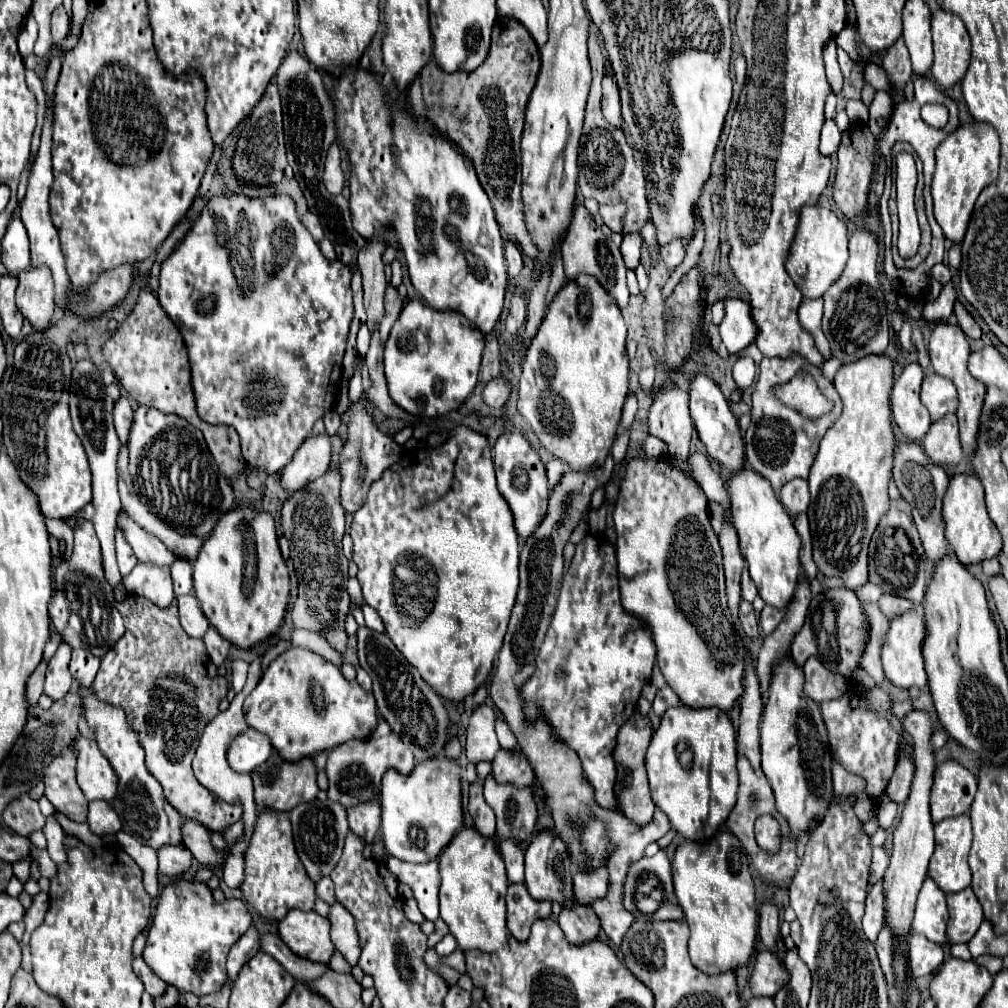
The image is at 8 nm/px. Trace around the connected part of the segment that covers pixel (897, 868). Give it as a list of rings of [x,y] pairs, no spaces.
[[[912,711],[904,719],[904,729],[906,733],[914,739],[914,781],[910,789],[910,797],[904,803],[904,811],[900,817],[900,823],[894,829],[894,847],[890,855],[890,867],[884,873],[884,883],[886,883],[886,895],[888,895],[888,917],[886,925],[894,929],[896,935],[900,935],[904,941],[910,937],[910,923],[914,917],[914,901],[916,895],[922,887],[922,881],[926,879],[926,869],[934,851],[934,823],[930,819],[930,809],[928,809],[928,797],[930,797],[930,785],[932,785],[932,773],[934,773],[934,751],[932,751],[932,717],[928,711]]]

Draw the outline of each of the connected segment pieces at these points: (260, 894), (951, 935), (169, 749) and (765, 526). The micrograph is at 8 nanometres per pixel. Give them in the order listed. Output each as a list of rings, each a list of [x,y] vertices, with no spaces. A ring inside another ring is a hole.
[[[272,809],[260,813],[254,833],[250,837],[250,845],[244,853],[244,861],[246,861],[246,877],[240,889],[246,903],[252,905],[260,915],[278,921],[290,909],[302,909],[302,911],[314,909],[316,885],[314,881],[310,881],[294,849],[288,813],[280,813]]]
[[[970,887],[962,889],[962,893],[948,893],[946,901],[950,913],[946,933],[950,943],[968,943],[984,921],[980,901],[974,897]]]
[[[130,595],[116,607],[124,617],[126,633],[102,657],[92,691],[98,699],[126,709],[128,723],[138,733],[140,745],[146,751],[146,767],[164,787],[164,795],[170,805],[182,817],[200,821],[208,831],[222,833],[242,817],[242,809],[208,793],[194,777],[190,763],[204,727],[218,715],[218,703],[226,697],[228,683],[212,669],[202,639],[190,639],[182,631],[178,623],[178,607],[160,609],[136,595]],[[160,651],[174,651],[174,665],[166,665],[166,669],[162,669],[162,677],[154,677],[154,669],[146,667],[146,661],[142,659],[156,659]]]
[[[742,469],[728,475],[728,493],[732,501],[732,523],[740,537],[740,549],[748,563],[750,575],[766,605],[784,609],[798,585],[800,575],[800,537],[792,525],[790,515],[778,501],[770,483],[752,469]]]

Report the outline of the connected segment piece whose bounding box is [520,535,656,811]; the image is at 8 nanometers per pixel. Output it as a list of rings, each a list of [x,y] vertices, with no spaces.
[[[588,535],[584,537],[578,545],[576,545],[576,555],[564,575],[564,581],[562,581],[562,587],[560,587],[560,595],[558,595],[558,601],[556,601],[556,609],[554,609],[554,615],[552,615],[552,621],[550,621],[550,627],[546,631],[546,637],[544,637],[544,643],[536,655],[536,673],[524,681],[524,685],[520,687],[520,697],[522,697],[522,709],[524,709],[524,717],[528,723],[536,723],[538,719],[546,721],[550,725],[550,729],[556,733],[556,739],[562,741],[564,745],[568,745],[570,749],[574,749],[574,753],[578,755],[580,763],[582,763],[582,773],[584,777],[590,781],[592,789],[594,789],[594,801],[596,805],[600,805],[602,809],[608,809],[608,811],[616,811],[618,809],[618,799],[616,799],[616,793],[614,793],[614,783],[616,783],[616,763],[614,763],[614,747],[616,747],[616,735],[618,735],[618,729],[620,725],[630,717],[630,713],[636,709],[636,701],[640,697],[640,691],[642,687],[650,681],[650,675],[652,675],[652,665],[656,661],[656,645],[654,645],[654,639],[652,639],[652,633],[650,629],[634,615],[630,615],[628,611],[624,611],[622,603],[620,603],[620,591],[618,591],[618,569],[616,569],[616,547],[612,543],[608,543],[602,535]]]

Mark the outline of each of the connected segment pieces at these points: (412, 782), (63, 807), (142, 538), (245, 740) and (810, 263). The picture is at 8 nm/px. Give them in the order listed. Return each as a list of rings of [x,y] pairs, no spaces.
[[[438,757],[414,767],[412,775],[402,777],[388,771],[382,779],[382,837],[386,851],[410,863],[434,861],[450,839],[464,825],[460,767],[456,761]]]
[[[60,753],[50,761],[42,775],[44,797],[68,819],[84,823],[88,813],[88,801],[84,799],[76,783],[76,761],[74,753]]]
[[[118,511],[116,523],[122,525],[122,533],[126,533],[126,541],[130,541],[130,547],[133,549],[134,554],[139,562],[150,562],[161,566],[171,568],[176,558],[166,546],[154,535],[150,535],[124,511]]]
[[[246,729],[246,733],[240,733],[226,751],[226,759],[230,761],[230,767],[238,773],[252,773],[258,765],[262,765],[270,755],[274,753],[270,739],[264,733],[258,733],[254,729]]]
[[[820,205],[802,207],[796,237],[790,247],[790,257],[786,257],[786,271],[802,291],[804,297],[816,299],[840,277],[848,259],[848,229],[844,221],[830,209]]]

